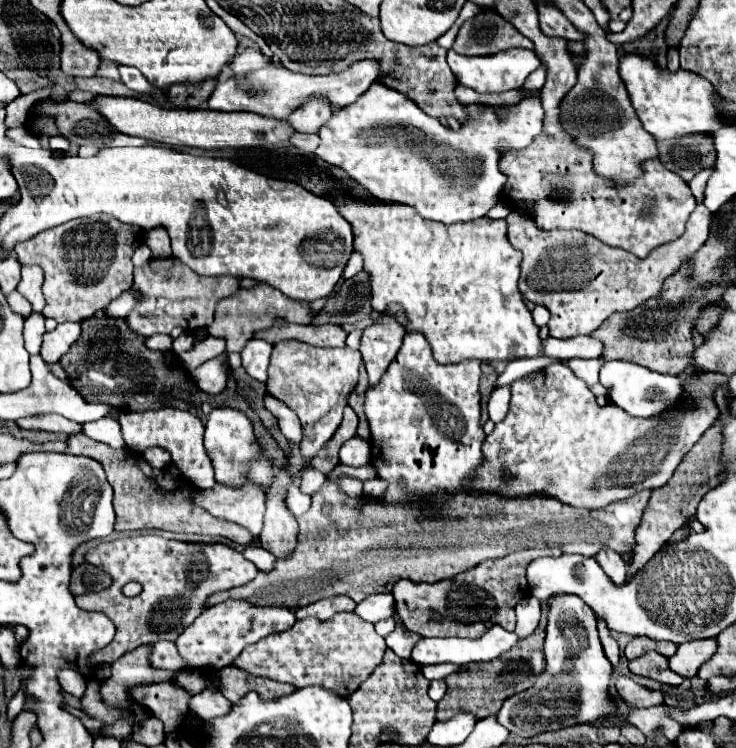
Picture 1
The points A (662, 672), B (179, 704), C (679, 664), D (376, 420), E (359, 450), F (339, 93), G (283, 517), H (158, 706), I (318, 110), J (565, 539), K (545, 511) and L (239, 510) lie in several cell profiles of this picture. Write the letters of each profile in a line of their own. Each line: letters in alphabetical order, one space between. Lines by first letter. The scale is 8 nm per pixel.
A
B H
C
D
E
F
G
I
J K
L

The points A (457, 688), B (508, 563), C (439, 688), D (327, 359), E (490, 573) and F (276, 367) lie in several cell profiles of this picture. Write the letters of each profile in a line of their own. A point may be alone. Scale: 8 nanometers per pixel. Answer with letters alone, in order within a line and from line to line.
A
B E
C
D F

